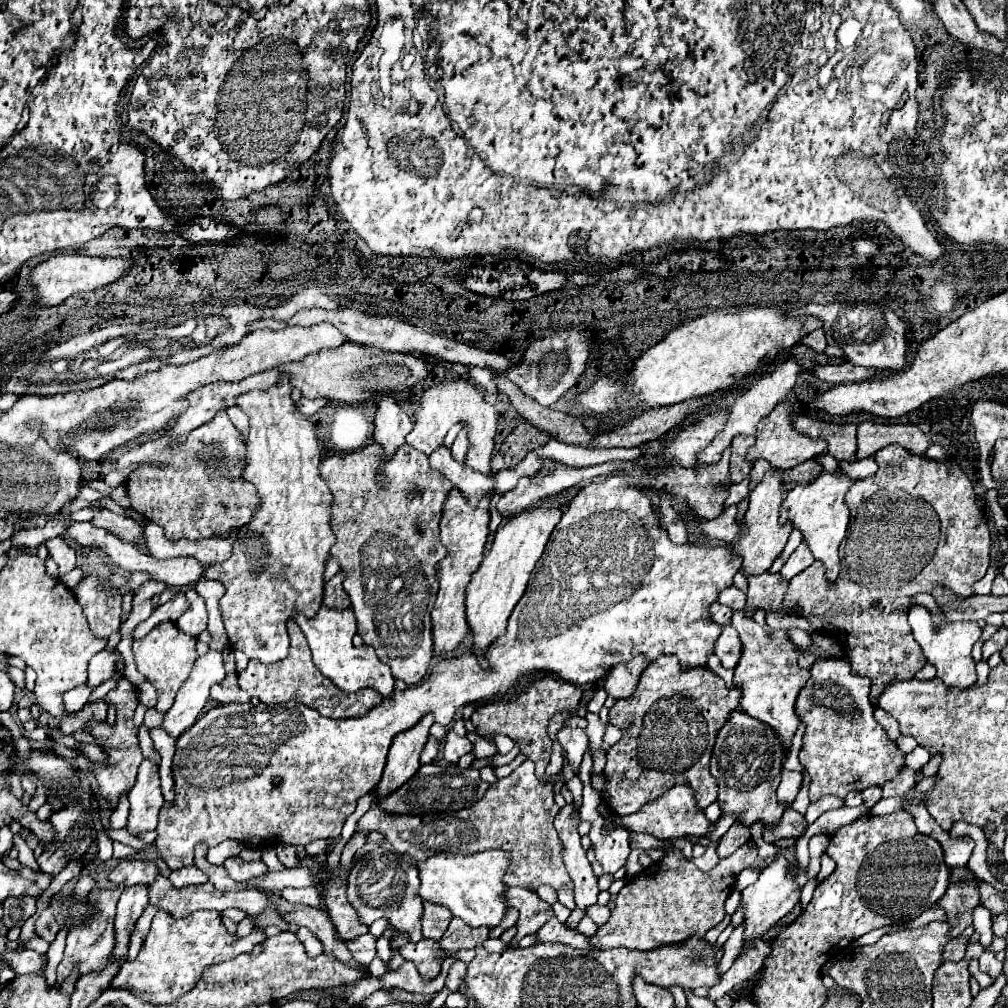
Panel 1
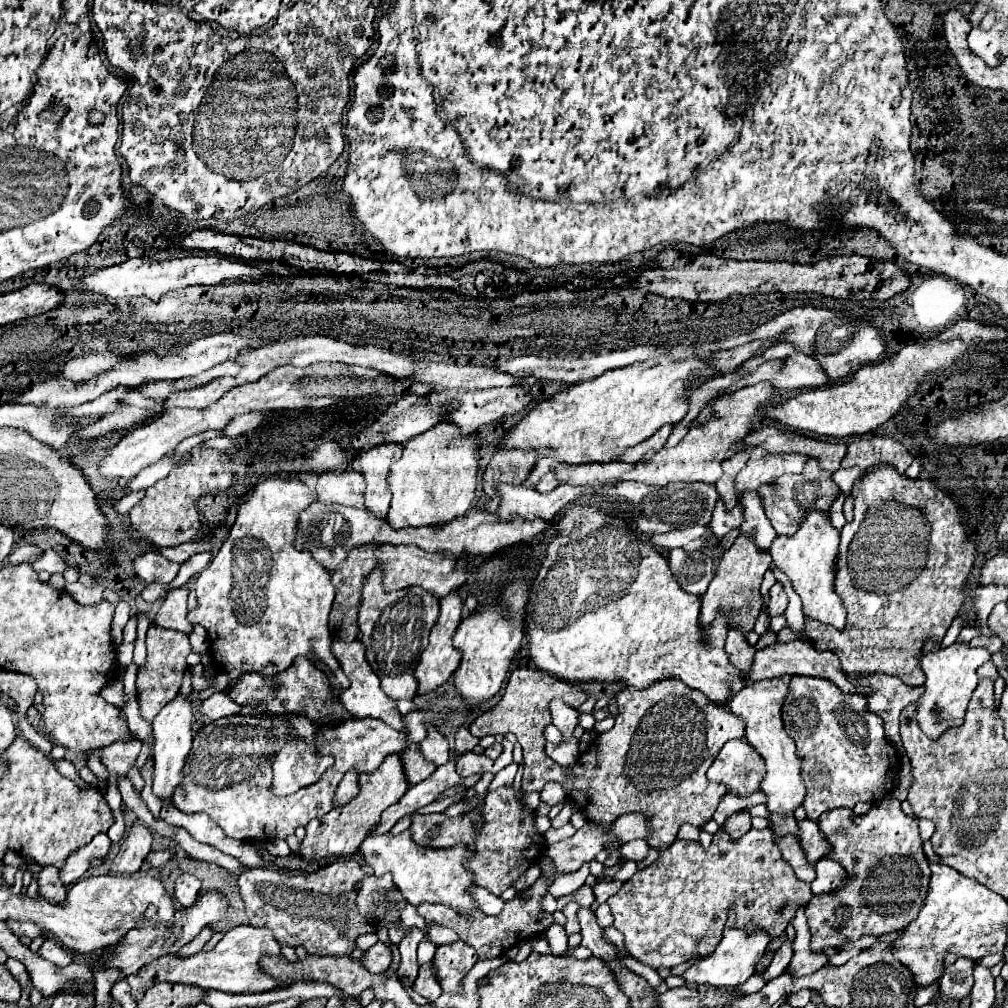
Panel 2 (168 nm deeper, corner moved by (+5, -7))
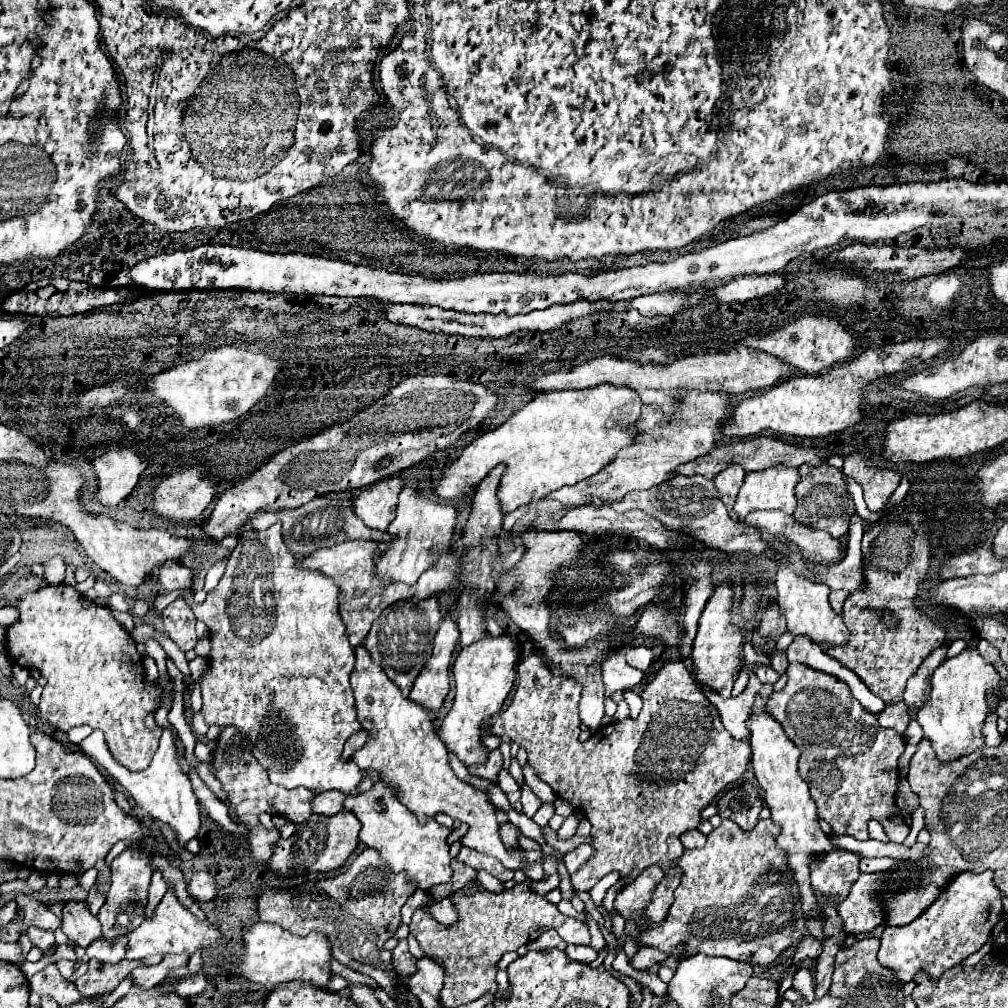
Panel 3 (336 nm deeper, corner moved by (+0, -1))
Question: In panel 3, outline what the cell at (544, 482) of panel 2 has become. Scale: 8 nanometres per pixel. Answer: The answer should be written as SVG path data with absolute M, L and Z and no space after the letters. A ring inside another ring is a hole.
M613 383L579 391L539 393L507 423L473 441L443 473L437 493L447 501L461 497L477 487L495 465L505 463L507 469L497 493L503 513L545 499L551 491L563 485L575 485L611 463L617 451L635 439L635 419L639 419L639 411L639 395L629 387L615 387ZM627 427L631 427L631 435L627 435Z

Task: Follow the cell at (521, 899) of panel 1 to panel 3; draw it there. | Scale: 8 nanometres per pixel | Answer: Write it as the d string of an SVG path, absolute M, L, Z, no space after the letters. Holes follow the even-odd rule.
M457 859L451 861L451 867L453 867L451 883L445 883L445 885L439 885L439 887L431 889L431 893L437 895L439 899L441 899L443 895L449 895L449 893L453 893L453 891L457 891L457 889L463 889L463 887L467 887L467 885L471 885L471 883L477 883L477 871L475 871L475 869L467 867L465 863L457 861Z

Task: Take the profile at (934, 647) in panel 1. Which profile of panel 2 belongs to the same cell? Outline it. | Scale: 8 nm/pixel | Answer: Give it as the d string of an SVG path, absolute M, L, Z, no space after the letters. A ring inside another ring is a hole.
M954 643L946 649L924 653L922 663L924 665L924 695L916 701L916 717L920 729L930 737L938 739L944 735L950 727L960 727L964 723L964 713L970 703L970 697L978 685L976 669L984 665L990 659L990 653L986 649L972 649L968 643Z

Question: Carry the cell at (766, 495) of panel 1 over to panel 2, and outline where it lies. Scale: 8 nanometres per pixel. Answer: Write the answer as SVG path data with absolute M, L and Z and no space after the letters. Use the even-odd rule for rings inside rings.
M740 535L736 539L736 543L724 553L724 557L720 559L720 565L716 569L714 579L708 585L708 591L704 593L702 599L702 607L700 607L700 619L698 625L702 629L710 627L712 621L716 619L718 613L724 615L734 615L734 623L728 625L732 627L742 627L744 633L752 631L752 625L762 609L762 595L760 595L760 583L764 573L770 569L772 557L768 551L760 551L754 545L754 539L750 539L748 535Z

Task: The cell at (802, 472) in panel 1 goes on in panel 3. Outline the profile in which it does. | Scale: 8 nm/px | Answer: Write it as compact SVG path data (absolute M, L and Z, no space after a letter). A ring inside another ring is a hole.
M827 463L821 467L803 464L799 467L799 473L807 474L807 479L801 479L801 483L795 485L795 495L797 495L797 509L793 513L795 521L803 527L823 529L835 539L845 535L849 531L849 517L855 513L855 505L851 501L851 495L847 493L843 473Z

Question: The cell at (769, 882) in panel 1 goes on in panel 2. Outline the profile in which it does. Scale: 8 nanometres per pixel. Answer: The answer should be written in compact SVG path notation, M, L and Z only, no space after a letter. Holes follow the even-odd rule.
M730 913L730 923L724 931L724 939L718 943L718 947L714 949L712 955L708 955L706 959L694 963L692 967L688 967L682 977L686 983L696 983L696 985L722 985L722 987L736 987L742 985L744 981L748 981L754 971L756 971L756 963L760 961L760 957L766 953L766 947L770 943L770 937L764 931L752 931L746 933L742 929L732 927L736 915Z

